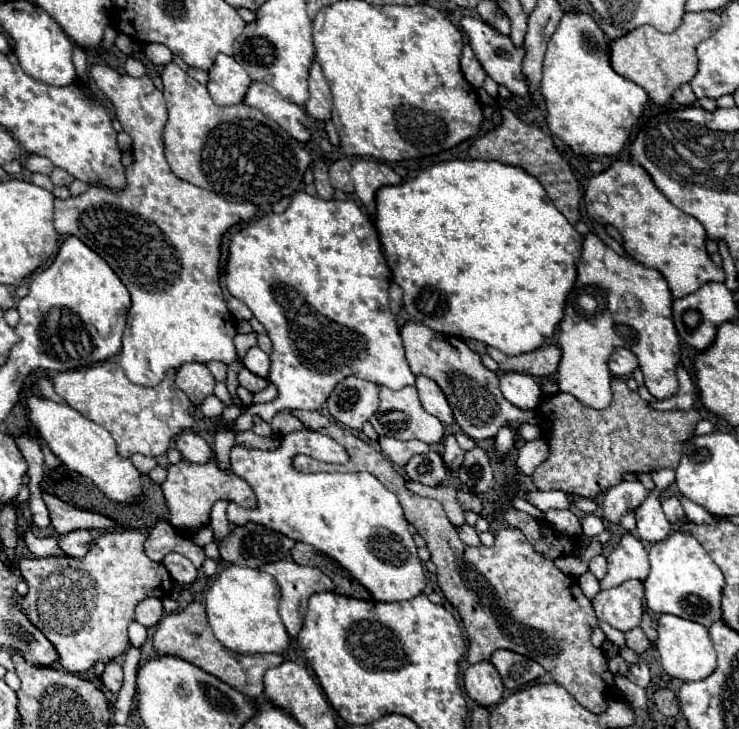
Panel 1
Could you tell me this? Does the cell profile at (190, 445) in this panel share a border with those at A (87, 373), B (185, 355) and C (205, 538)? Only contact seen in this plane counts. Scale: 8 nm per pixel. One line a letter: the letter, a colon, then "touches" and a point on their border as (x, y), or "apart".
A: touches (179, 434)
B: apart
C: apart

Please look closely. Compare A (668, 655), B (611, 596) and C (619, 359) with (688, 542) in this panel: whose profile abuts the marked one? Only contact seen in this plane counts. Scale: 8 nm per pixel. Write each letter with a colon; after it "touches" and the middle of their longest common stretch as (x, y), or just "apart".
A: touches (685, 619)
B: touches (644, 594)
C: apart

